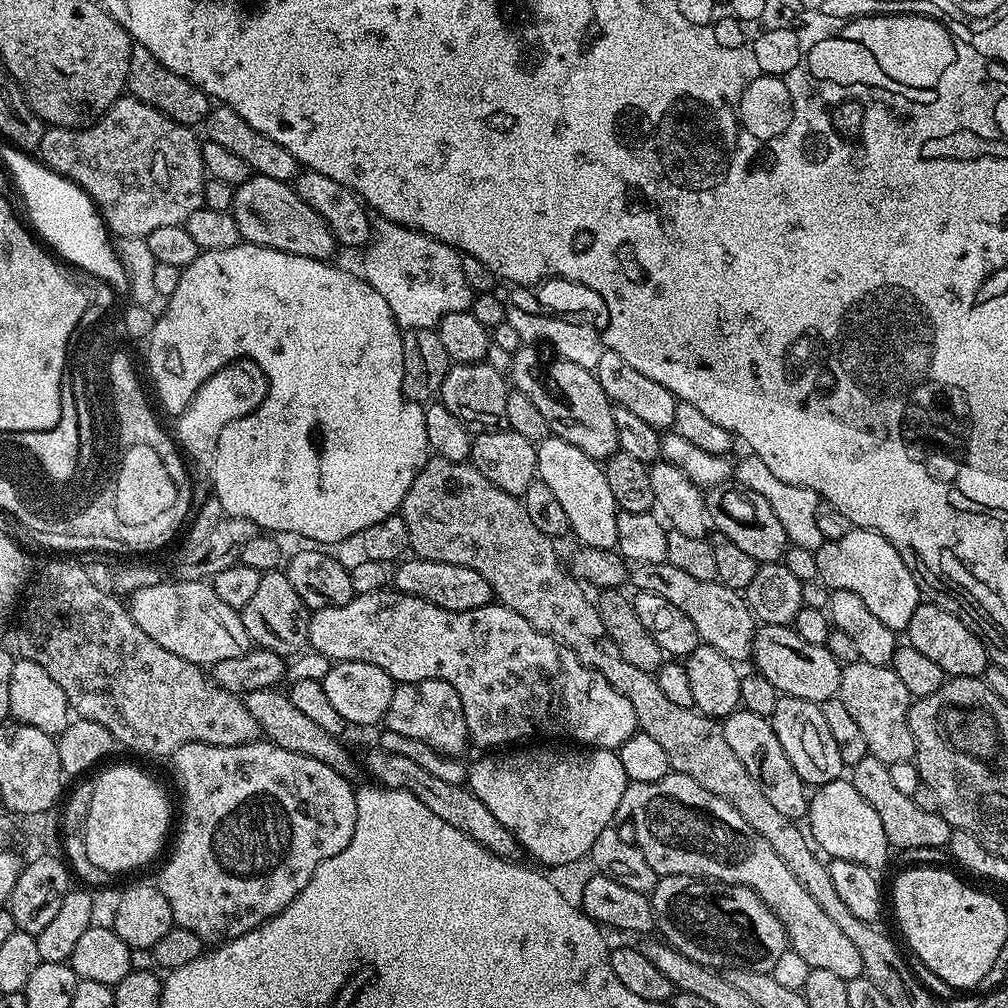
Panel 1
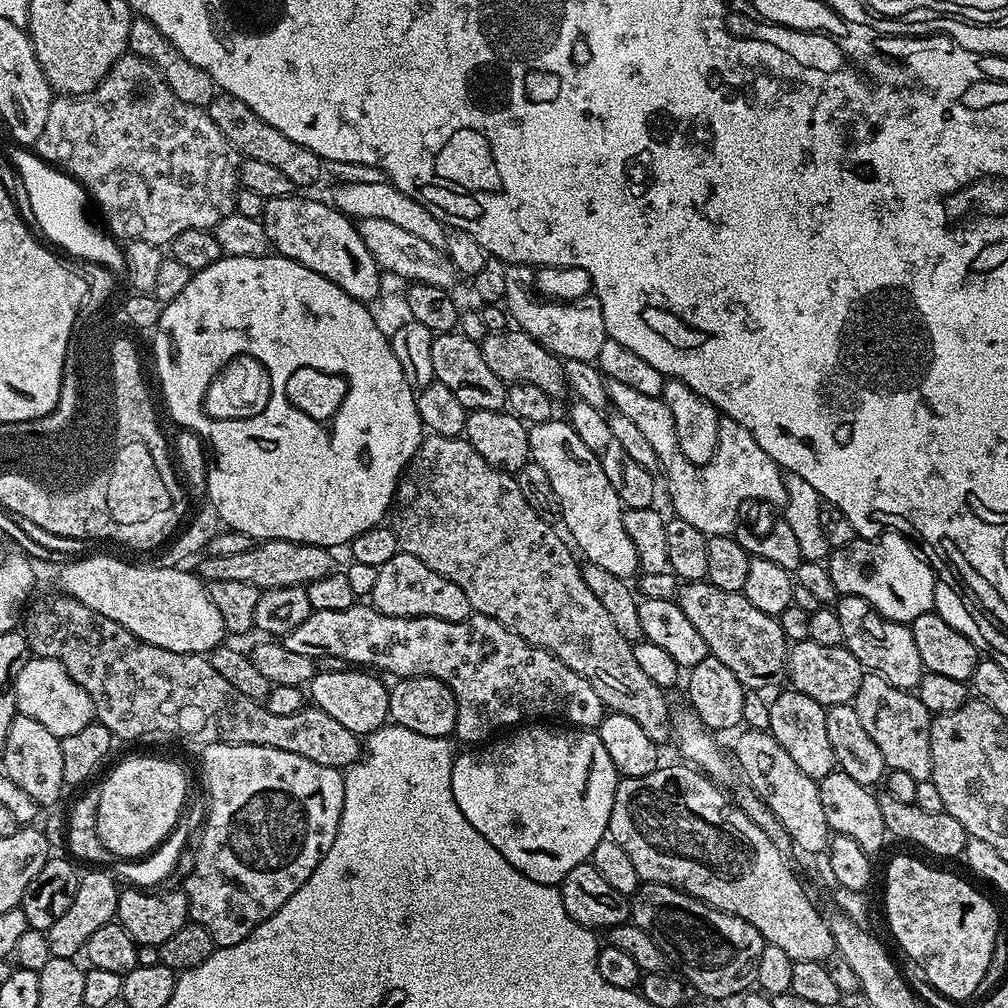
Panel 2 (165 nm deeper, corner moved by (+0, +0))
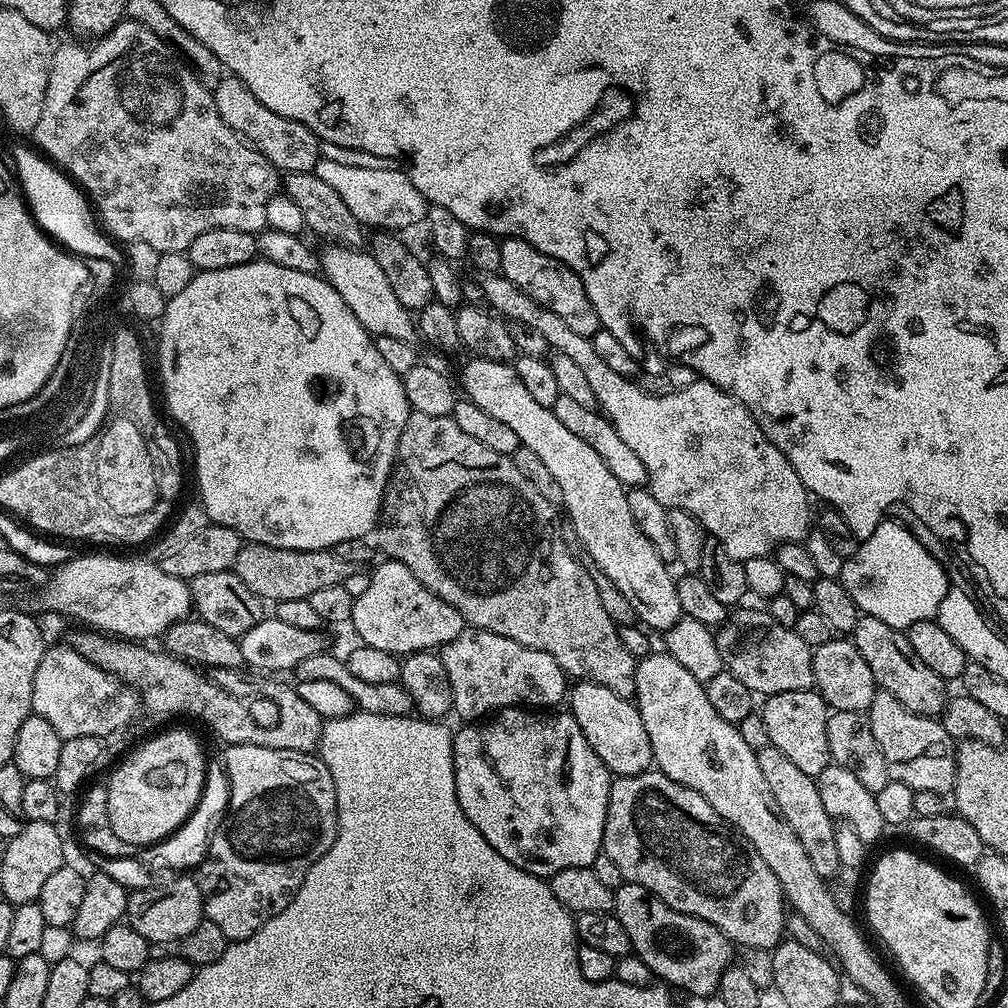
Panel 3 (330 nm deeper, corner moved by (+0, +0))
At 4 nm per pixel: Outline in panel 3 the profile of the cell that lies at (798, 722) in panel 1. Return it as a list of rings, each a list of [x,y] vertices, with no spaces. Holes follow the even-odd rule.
[[[815,690],[779,692],[767,697],[763,702],[765,704],[762,715],[766,722],[769,745],[782,750],[782,754],[786,754],[786,758],[790,758],[790,762],[794,762],[794,766],[802,770],[802,774],[810,774],[812,777],[822,774],[832,755],[830,742],[826,742],[826,722],[830,709],[820,693]]]

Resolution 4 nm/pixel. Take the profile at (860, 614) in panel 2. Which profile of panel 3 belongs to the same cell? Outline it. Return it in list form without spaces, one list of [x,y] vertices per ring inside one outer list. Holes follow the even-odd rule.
[[[861,615],[856,629],[850,633],[850,639],[856,645],[858,654],[866,658],[866,666],[870,666],[870,674],[874,674],[877,685],[883,691],[894,694],[894,698],[898,698],[906,710],[914,710],[914,714],[933,718],[943,713],[946,682],[934,674],[934,670],[930,670],[930,666],[926,666],[918,654],[914,654],[914,646],[910,646],[907,635],[901,629],[886,626],[886,622],[873,616]]]

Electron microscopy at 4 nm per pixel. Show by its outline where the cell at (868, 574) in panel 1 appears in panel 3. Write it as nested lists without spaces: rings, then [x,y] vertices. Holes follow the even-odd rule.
[[[891,518],[879,524],[870,538],[857,543],[856,553],[845,559],[838,579],[863,615],[873,616],[886,622],[886,626],[901,630],[914,626],[914,622],[933,619],[939,613],[950,587],[948,573],[929,554],[923,542],[909,528]]]

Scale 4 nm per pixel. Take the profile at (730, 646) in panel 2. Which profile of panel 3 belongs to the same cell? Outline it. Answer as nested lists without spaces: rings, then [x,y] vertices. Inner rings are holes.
[[[741,607],[741,612],[733,611],[716,632],[716,645],[724,659],[727,671],[738,678],[753,692],[764,692],[765,697],[779,692],[806,692],[814,684],[814,649],[802,638],[798,638],[795,628],[778,626],[766,610]]]

